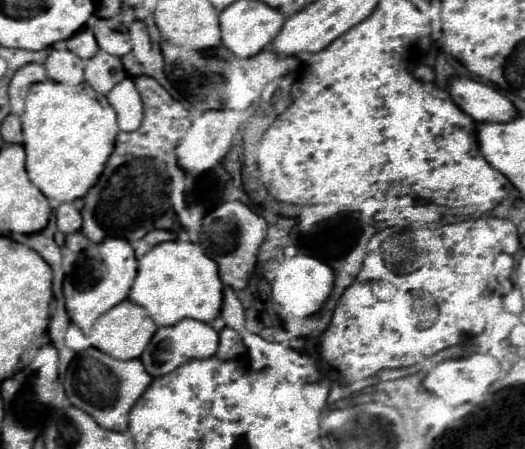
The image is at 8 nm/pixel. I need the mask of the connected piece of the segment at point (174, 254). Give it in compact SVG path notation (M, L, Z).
M166 241L138 259L138 275L130 289L130 301L142 305L158 327L174 325L184 317L210 323L220 313L222 287L216 263L198 245Z

